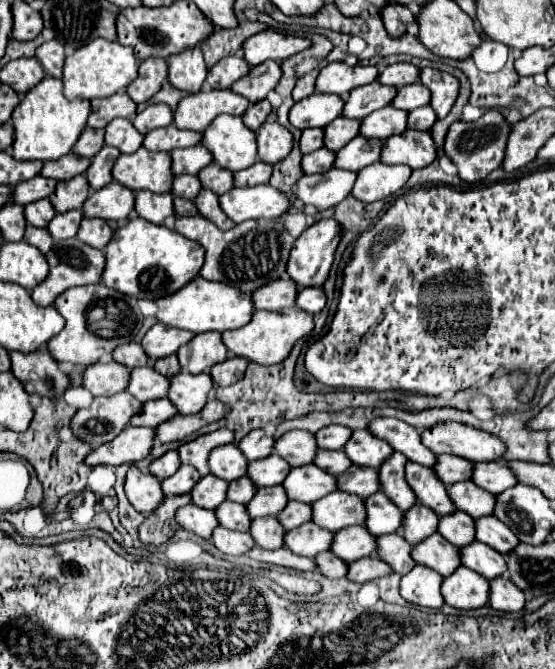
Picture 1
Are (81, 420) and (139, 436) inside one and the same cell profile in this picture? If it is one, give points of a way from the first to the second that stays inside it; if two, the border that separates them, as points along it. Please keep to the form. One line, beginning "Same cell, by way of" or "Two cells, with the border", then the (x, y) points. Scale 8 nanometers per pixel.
Two cells, with the border (94, 447), (110, 443), (110, 441), (113, 441), (118, 435), (120, 435), (120, 433), (126, 427), (128, 427), (128, 425), (131, 424)

